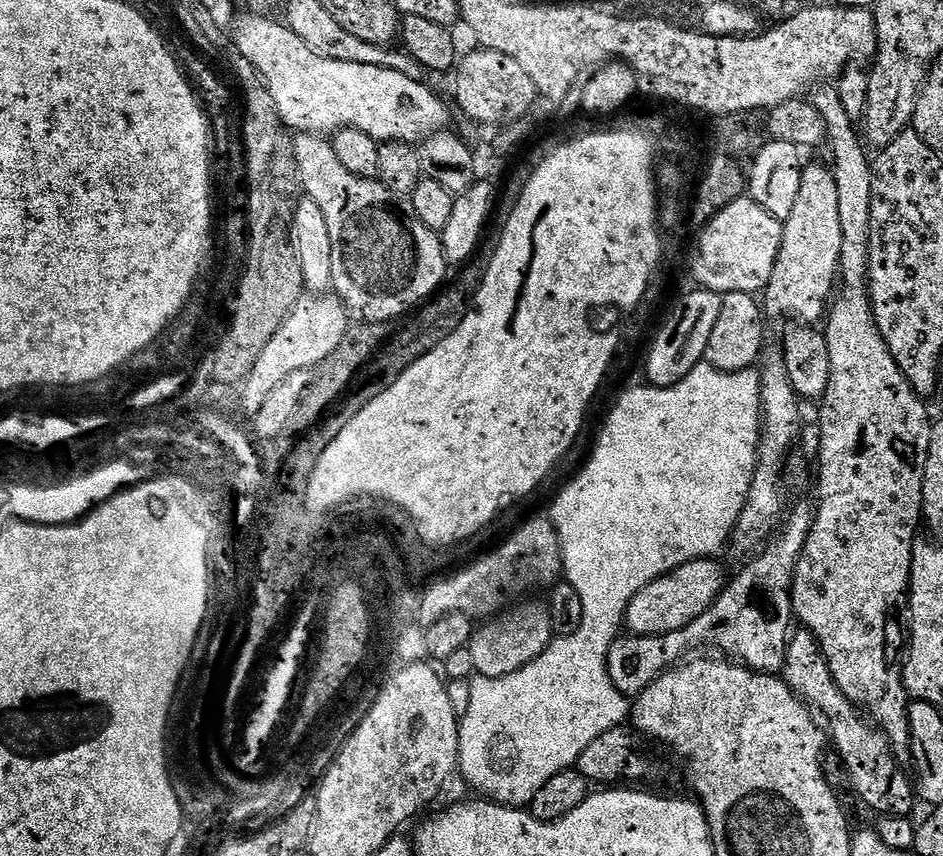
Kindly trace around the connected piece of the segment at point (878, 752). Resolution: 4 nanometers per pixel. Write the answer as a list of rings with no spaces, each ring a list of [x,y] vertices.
[[[803,626],[797,627],[791,634],[785,664],[780,676],[795,695],[805,703],[811,714],[812,721],[825,734],[833,751],[835,748],[844,766],[844,772],[848,778],[850,788],[857,798],[864,805],[876,811],[876,814],[893,813],[897,809],[895,808],[896,798],[894,796],[895,757],[885,745],[882,745],[882,747],[877,744],[879,738],[877,731],[866,726],[865,722],[860,718],[861,713],[856,706],[849,702],[845,694],[841,692],[840,687],[834,682],[833,676],[829,672],[828,664],[825,663],[823,653],[820,651],[820,645],[808,628]]]

